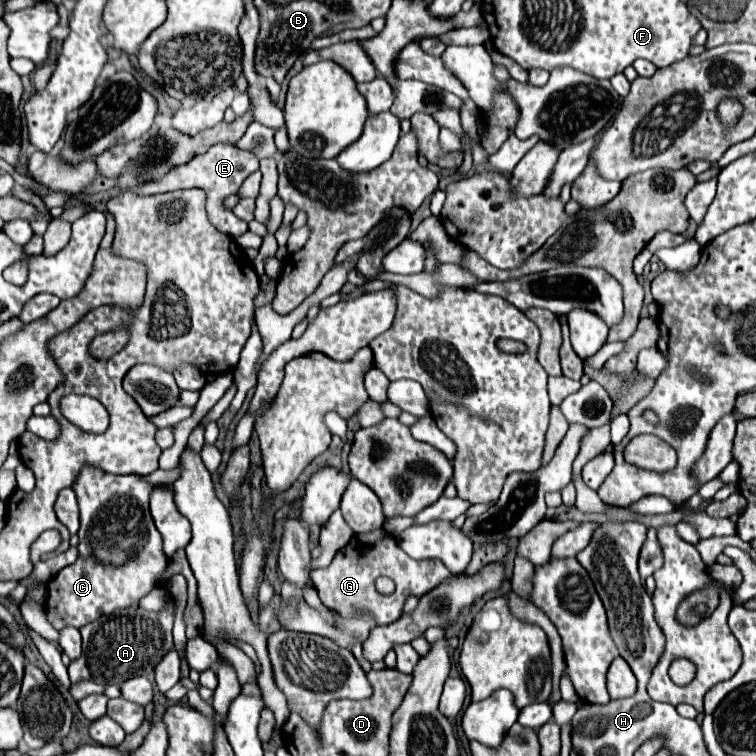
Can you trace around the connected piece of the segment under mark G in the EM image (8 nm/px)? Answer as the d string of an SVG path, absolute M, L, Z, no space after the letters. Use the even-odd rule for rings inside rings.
M374 530L372 534L356 534L348 546L344 546L332 560L328 568L320 568L312 572L312 580L316 582L316 590L320 600L334 612L344 618L356 616L360 610L370 616L378 626L386 626L396 622L404 614L404 602L408 596L424 596L442 582L446 582L452 574L442 562L436 560L414 560L410 558L390 534L384 530ZM376 576L390 576L396 584L396 592L390 596L382 596L374 588Z

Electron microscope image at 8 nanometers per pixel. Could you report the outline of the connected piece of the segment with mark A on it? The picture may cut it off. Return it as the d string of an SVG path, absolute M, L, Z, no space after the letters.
M138 606L128 610L116 610L100 620L80 628L82 632L82 656L70 664L70 680L92 680L98 684L122 684L132 676L154 678L154 666L174 648L172 642L174 608L166 612L148 612Z

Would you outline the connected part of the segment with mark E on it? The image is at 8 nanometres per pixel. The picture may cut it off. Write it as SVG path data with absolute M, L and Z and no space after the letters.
M214 144L208 152L194 156L190 162L174 166L164 178L160 180L150 180L144 182L142 186L136 188L138 196L150 196L150 194L160 194L160 192L170 192L170 190L180 190L180 188L202 188L208 194L208 214L210 214L210 222L224 234L238 238L248 230L248 224L244 220L240 220L232 210L228 210L224 206L224 200L232 194L238 192L238 188L242 186L242 182L258 170L258 160L252 152L244 152L238 150L232 144Z

